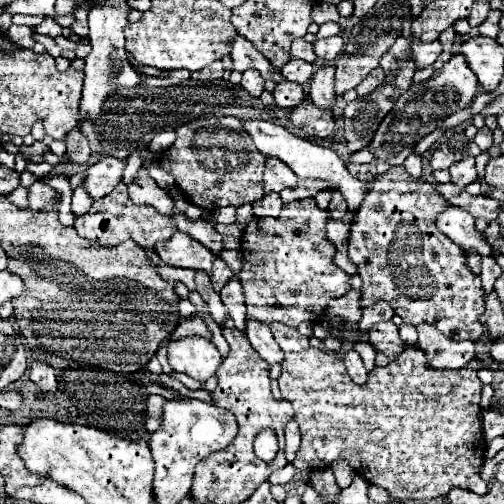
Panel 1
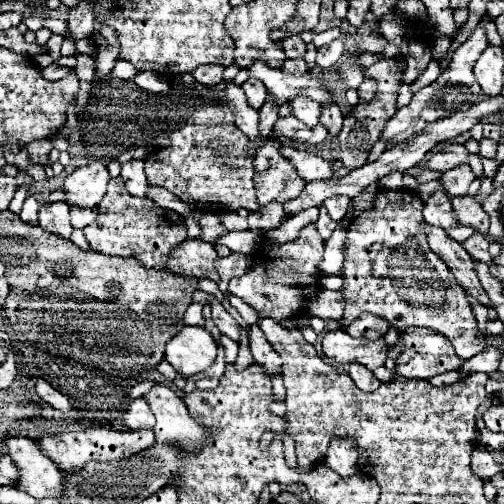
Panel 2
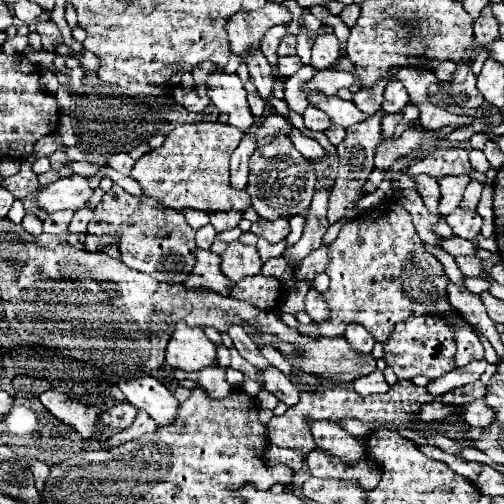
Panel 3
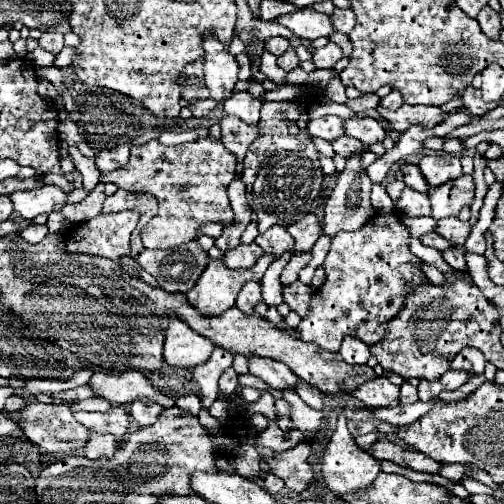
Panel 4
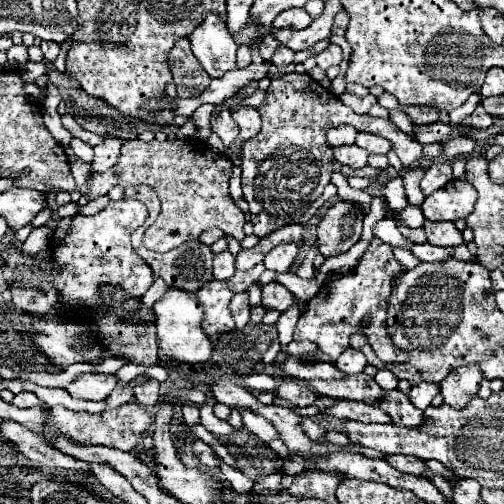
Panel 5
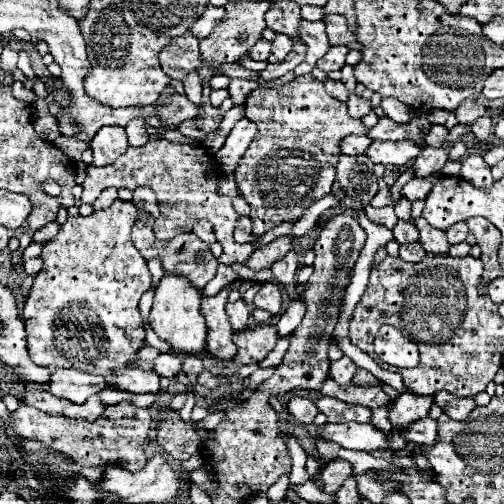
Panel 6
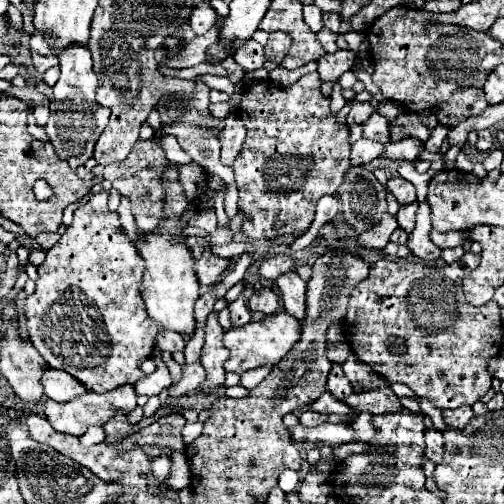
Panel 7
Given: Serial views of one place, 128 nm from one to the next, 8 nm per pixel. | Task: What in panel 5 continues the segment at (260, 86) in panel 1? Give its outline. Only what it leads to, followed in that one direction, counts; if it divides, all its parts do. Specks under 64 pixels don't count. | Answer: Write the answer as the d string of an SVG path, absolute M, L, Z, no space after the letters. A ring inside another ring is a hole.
M240 108L232 112L232 118L240 128L240 142L246 142L260 132L260 114L254 108Z

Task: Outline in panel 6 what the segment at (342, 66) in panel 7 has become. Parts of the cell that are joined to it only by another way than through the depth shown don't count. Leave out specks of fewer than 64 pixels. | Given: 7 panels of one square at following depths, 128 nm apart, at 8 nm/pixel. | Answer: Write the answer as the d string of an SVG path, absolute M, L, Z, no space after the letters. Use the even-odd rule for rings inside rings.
M332 46L320 60L318 60L318 68L324 72L332 72L332 70L342 70L342 66L346 64L346 54L350 50L346 46Z

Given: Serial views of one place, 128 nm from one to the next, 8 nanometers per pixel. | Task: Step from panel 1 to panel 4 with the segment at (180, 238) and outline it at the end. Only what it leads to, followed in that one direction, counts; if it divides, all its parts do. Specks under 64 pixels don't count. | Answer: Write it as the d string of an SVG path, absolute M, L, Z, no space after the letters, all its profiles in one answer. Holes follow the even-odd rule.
M264 254L248 270L230 270L222 260L210 260L204 274L186 294L186 298L202 316L220 316L234 306L236 296L246 282L262 280L266 268L272 262L274 258L270 254Z

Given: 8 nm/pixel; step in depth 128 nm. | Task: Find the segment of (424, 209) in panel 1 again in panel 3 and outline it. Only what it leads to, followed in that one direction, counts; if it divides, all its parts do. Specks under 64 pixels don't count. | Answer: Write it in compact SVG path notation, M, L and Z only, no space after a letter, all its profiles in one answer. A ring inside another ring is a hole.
M394 204L388 212L364 214L356 220L346 222L340 228L338 238L328 248L328 264L324 272L330 276L330 286L322 292L330 316L318 324L316 334L326 338L344 336L350 322L356 322L368 332L376 342L388 340L394 324L410 316L444 316L454 322L456 334L456 368L466 366L470 360L482 360L484 348L470 324L462 320L460 314L452 310L446 296L448 276L444 274L438 258L428 254L414 230L412 216Z

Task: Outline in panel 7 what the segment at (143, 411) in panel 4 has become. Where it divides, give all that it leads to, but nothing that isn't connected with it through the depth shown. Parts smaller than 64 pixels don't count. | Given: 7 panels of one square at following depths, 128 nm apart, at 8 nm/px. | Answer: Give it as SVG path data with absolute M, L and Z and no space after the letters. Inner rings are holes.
M102 190L76 208L74 220L62 234L60 242L46 252L46 260L38 268L36 290L24 304L30 342L44 362L50 368L64 368L64 372L76 376L84 388L98 394L124 384L136 384L144 376L140 364L152 356L156 334L162 330L160 324L148 316L138 292L142 284L144 260L140 260L134 242L122 234L118 214L110 212L106 202L108 192Z

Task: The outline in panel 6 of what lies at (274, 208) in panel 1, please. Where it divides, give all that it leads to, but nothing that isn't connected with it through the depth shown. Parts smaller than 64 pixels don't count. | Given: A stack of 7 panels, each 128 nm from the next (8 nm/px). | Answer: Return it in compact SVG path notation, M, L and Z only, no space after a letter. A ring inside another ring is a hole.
M290 250L282 260L278 260L276 264L272 264L272 274L276 278L278 284L284 286L284 290L288 292L290 300L298 300L298 290L296 286L300 284L296 280L296 272L298 272L298 252Z

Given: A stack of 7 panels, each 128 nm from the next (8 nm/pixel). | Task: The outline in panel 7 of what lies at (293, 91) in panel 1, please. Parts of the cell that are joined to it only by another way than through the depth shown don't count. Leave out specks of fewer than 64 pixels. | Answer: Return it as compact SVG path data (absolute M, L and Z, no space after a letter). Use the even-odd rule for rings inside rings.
M360 138L356 144L352 144L352 154L350 154L352 166L366 166L368 162L372 162L380 156L384 156L384 144L380 144L380 142Z

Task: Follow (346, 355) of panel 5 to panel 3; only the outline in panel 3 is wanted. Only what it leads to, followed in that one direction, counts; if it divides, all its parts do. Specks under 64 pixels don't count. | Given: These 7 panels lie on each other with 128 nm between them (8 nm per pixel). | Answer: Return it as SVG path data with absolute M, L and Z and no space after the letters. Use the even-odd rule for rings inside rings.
M350 324L344 332L344 338L348 340L348 344L358 352L358 354L370 354L374 348L374 338L372 334L362 328L360 324Z

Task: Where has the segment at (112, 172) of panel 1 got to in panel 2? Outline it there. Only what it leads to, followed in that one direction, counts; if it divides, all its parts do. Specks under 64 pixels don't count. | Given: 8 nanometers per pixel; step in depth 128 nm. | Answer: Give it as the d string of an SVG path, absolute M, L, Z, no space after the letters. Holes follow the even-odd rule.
M94 160L88 166L76 168L70 176L66 176L60 190L66 194L68 206L78 208L96 208L106 194L108 186L108 170L102 160Z

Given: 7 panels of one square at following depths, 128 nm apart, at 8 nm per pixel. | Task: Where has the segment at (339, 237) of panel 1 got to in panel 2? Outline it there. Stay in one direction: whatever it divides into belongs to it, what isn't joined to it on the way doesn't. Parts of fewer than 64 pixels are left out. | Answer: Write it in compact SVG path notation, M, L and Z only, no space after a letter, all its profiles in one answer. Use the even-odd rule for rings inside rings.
M320 206L320 216L318 216L318 222L316 222L316 230L320 232L320 238L322 238L322 240L328 240L330 234L336 230L336 226L338 226L338 224L328 216L326 208Z

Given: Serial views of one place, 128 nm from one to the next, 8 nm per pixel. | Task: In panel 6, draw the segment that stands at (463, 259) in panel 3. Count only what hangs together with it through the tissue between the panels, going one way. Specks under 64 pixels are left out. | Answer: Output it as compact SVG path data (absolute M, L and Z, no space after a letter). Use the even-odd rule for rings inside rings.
M418 242L414 244L400 244L400 258L406 262L420 262L426 258L426 252L420 248Z

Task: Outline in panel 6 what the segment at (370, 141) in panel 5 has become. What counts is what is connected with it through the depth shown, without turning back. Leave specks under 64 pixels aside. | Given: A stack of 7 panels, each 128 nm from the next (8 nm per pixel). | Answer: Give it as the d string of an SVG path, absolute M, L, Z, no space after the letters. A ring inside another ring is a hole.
M400 140L400 142L372 142L366 156L374 164L394 164L394 166L406 166L420 154L420 148L412 140Z

